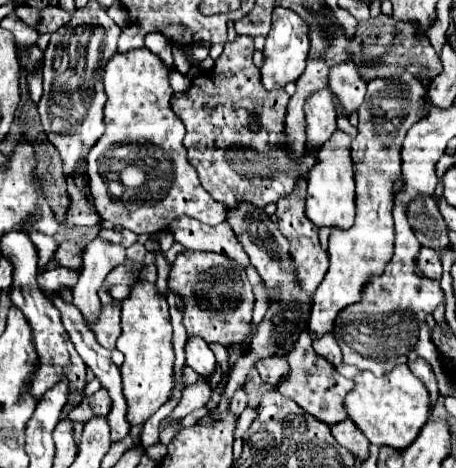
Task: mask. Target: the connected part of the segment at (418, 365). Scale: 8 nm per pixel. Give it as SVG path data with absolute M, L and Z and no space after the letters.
M417 357L415 361L411 361L411 363L409 363L409 369L411 369L411 371L413 371L413 375L415 375L415 377L419 377L419 379L425 383L425 387L429 389L429 395L431 395L431 407L433 407L433 405L435 405L435 401L437 401L439 391L437 391L437 377L435 377L435 373L433 373L431 365L427 363L427 359Z

